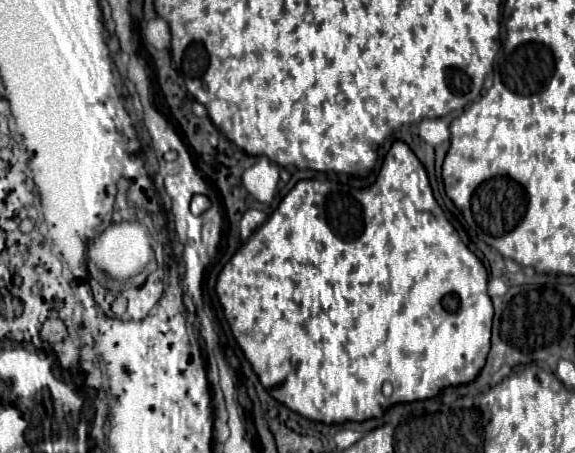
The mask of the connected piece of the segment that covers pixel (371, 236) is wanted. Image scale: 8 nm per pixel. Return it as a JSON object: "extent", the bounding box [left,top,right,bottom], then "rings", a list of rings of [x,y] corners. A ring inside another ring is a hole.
{"extent":[215,140,493,424],"rings":[[[401,140],[393,142],[391,150],[387,152],[381,164],[377,180],[363,190],[353,190],[349,186],[343,186],[331,180],[299,180],[287,192],[287,196],[279,202],[275,212],[247,238],[247,242],[241,244],[235,256],[223,266],[217,278],[215,290],[223,306],[225,318],[231,326],[231,332],[237,344],[241,346],[241,350],[245,352],[247,360],[251,362],[253,370],[257,372],[265,390],[275,400],[283,402],[287,408],[295,410],[297,414],[303,414],[305,418],[311,418],[323,424],[333,424],[333,422],[343,424],[347,420],[361,422],[367,418],[379,418],[381,410],[387,410],[391,404],[425,400],[425,398],[435,396],[447,386],[467,384],[485,366],[485,358],[491,344],[489,340],[491,340],[493,306],[487,294],[487,270],[483,262],[461,242],[457,230],[445,218],[443,210],[433,198],[423,164],[411,152],[411,148]],[[319,314],[323,314],[321,336],[319,336]],[[385,382],[393,384],[391,398],[385,398],[381,392],[381,386]]]}

